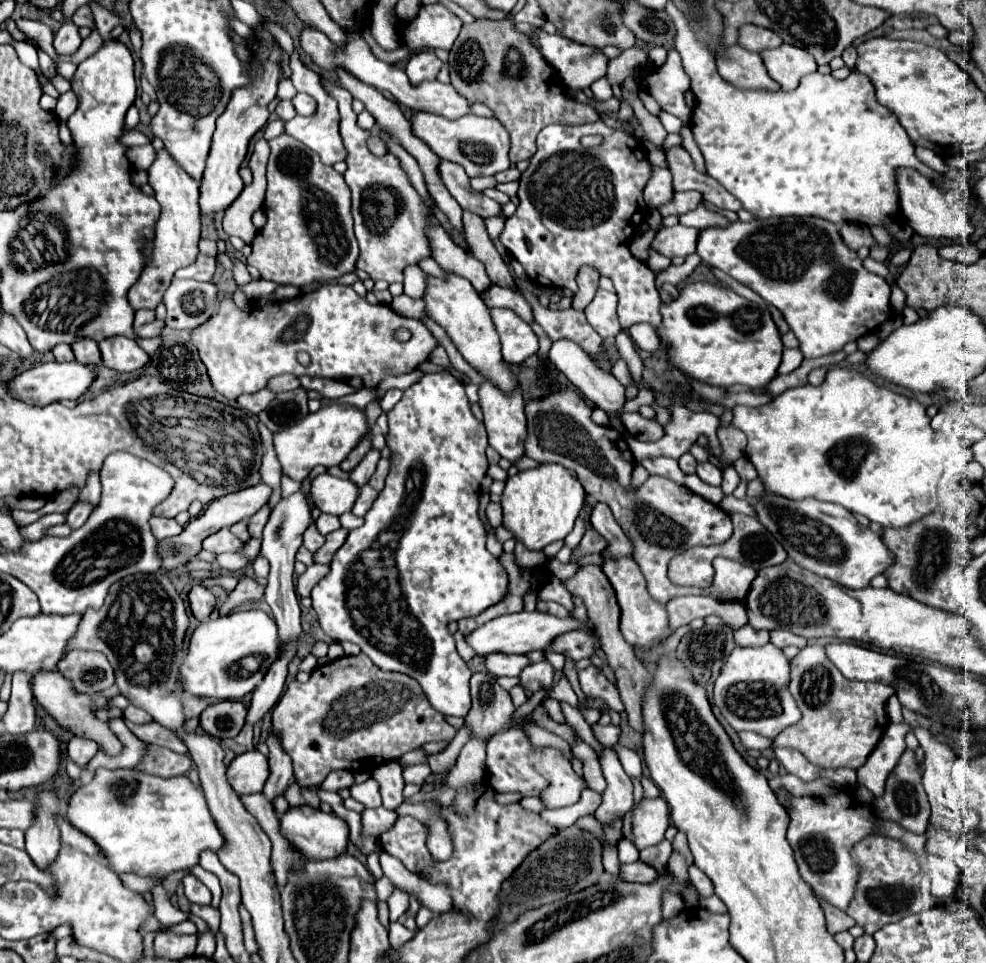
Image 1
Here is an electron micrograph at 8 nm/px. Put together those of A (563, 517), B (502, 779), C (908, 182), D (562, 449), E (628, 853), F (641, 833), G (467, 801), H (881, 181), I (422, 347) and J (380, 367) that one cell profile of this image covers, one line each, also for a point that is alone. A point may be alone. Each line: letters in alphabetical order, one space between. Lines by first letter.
A
B
C
D
E
F
G
H
I J

